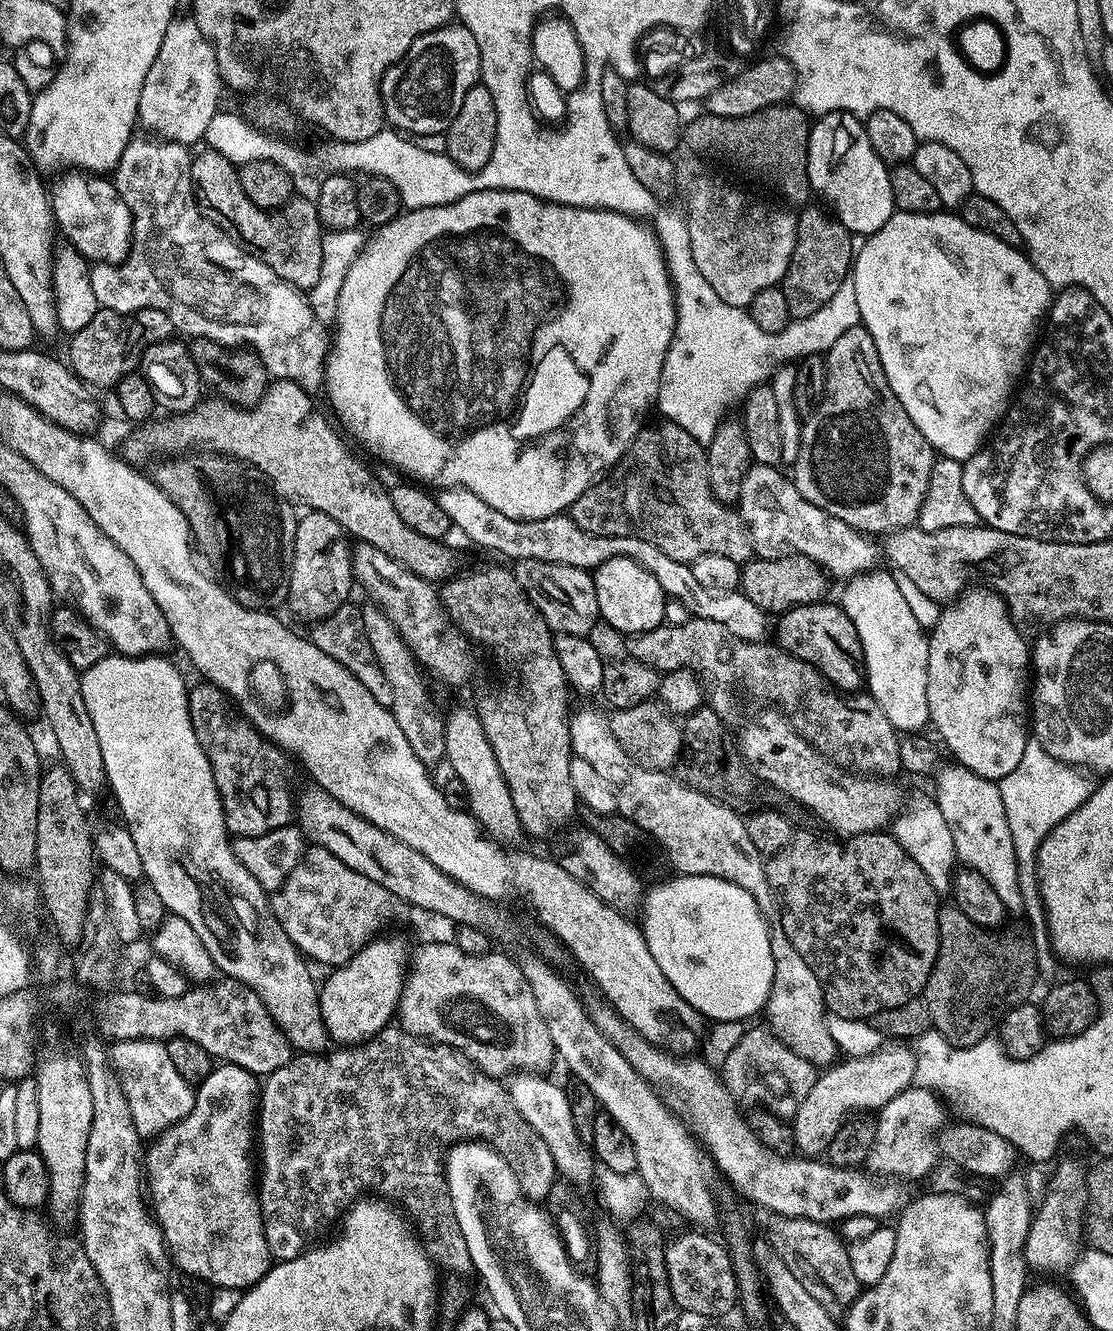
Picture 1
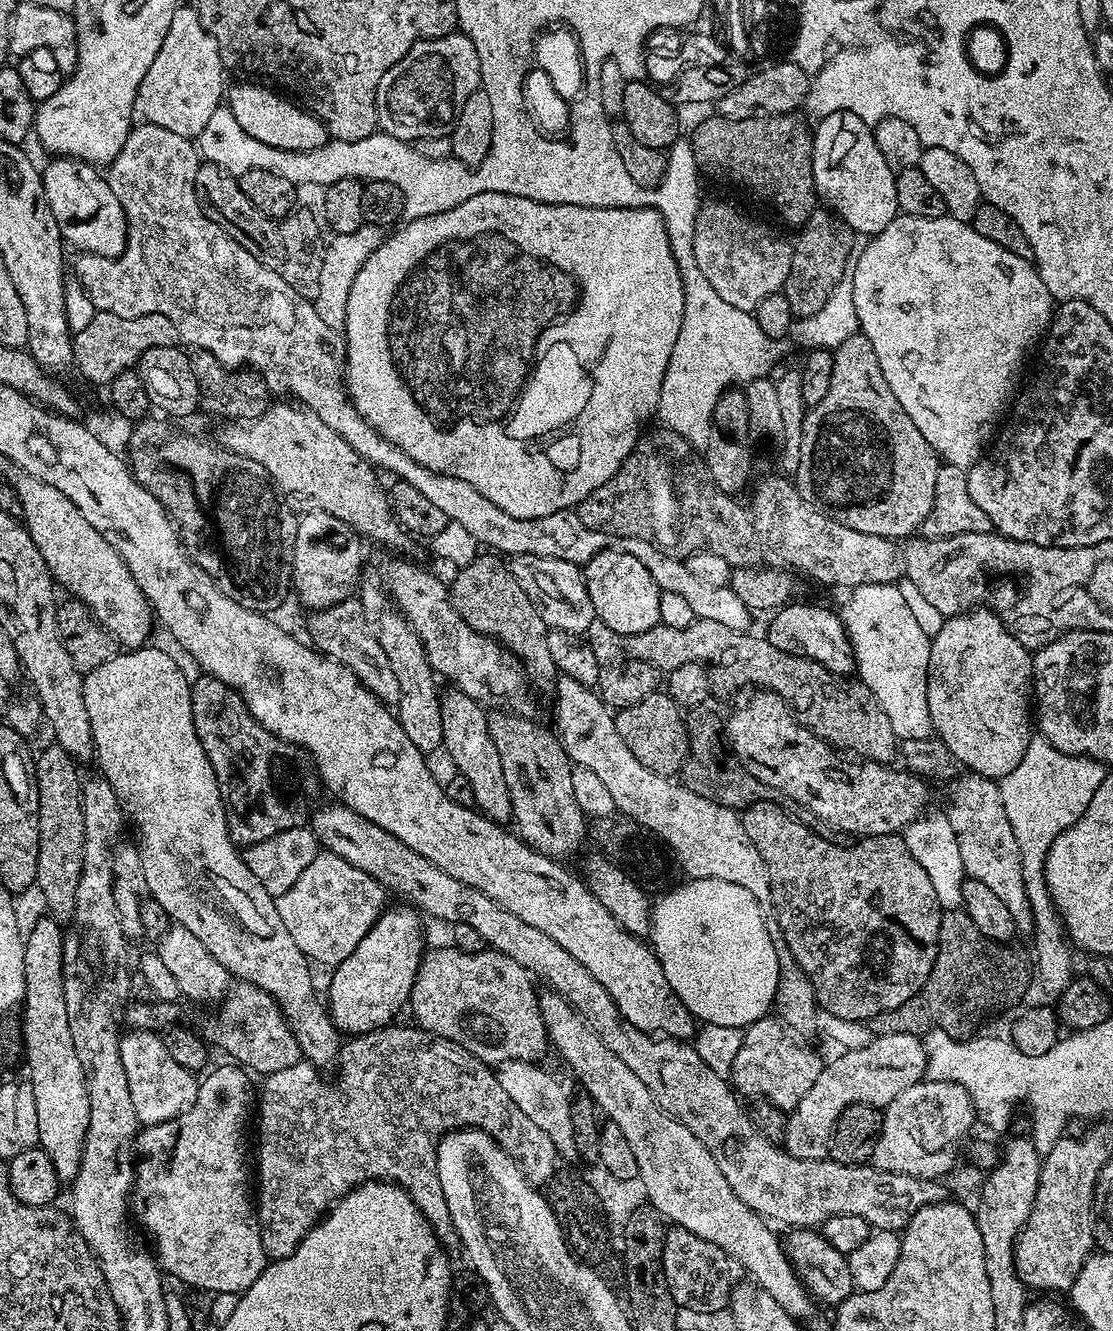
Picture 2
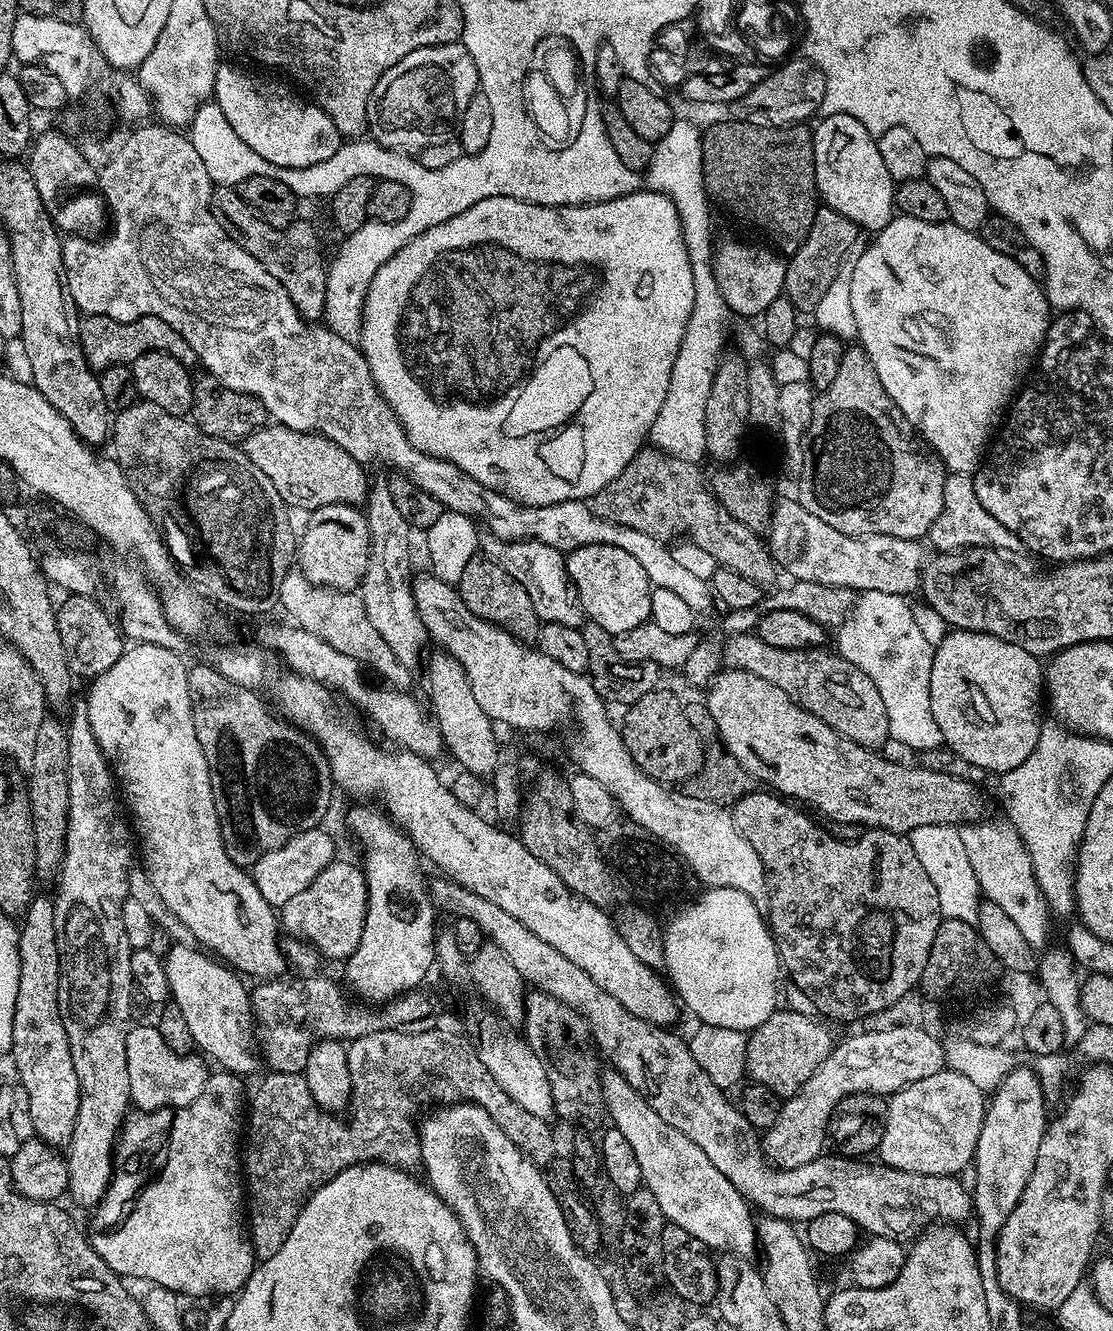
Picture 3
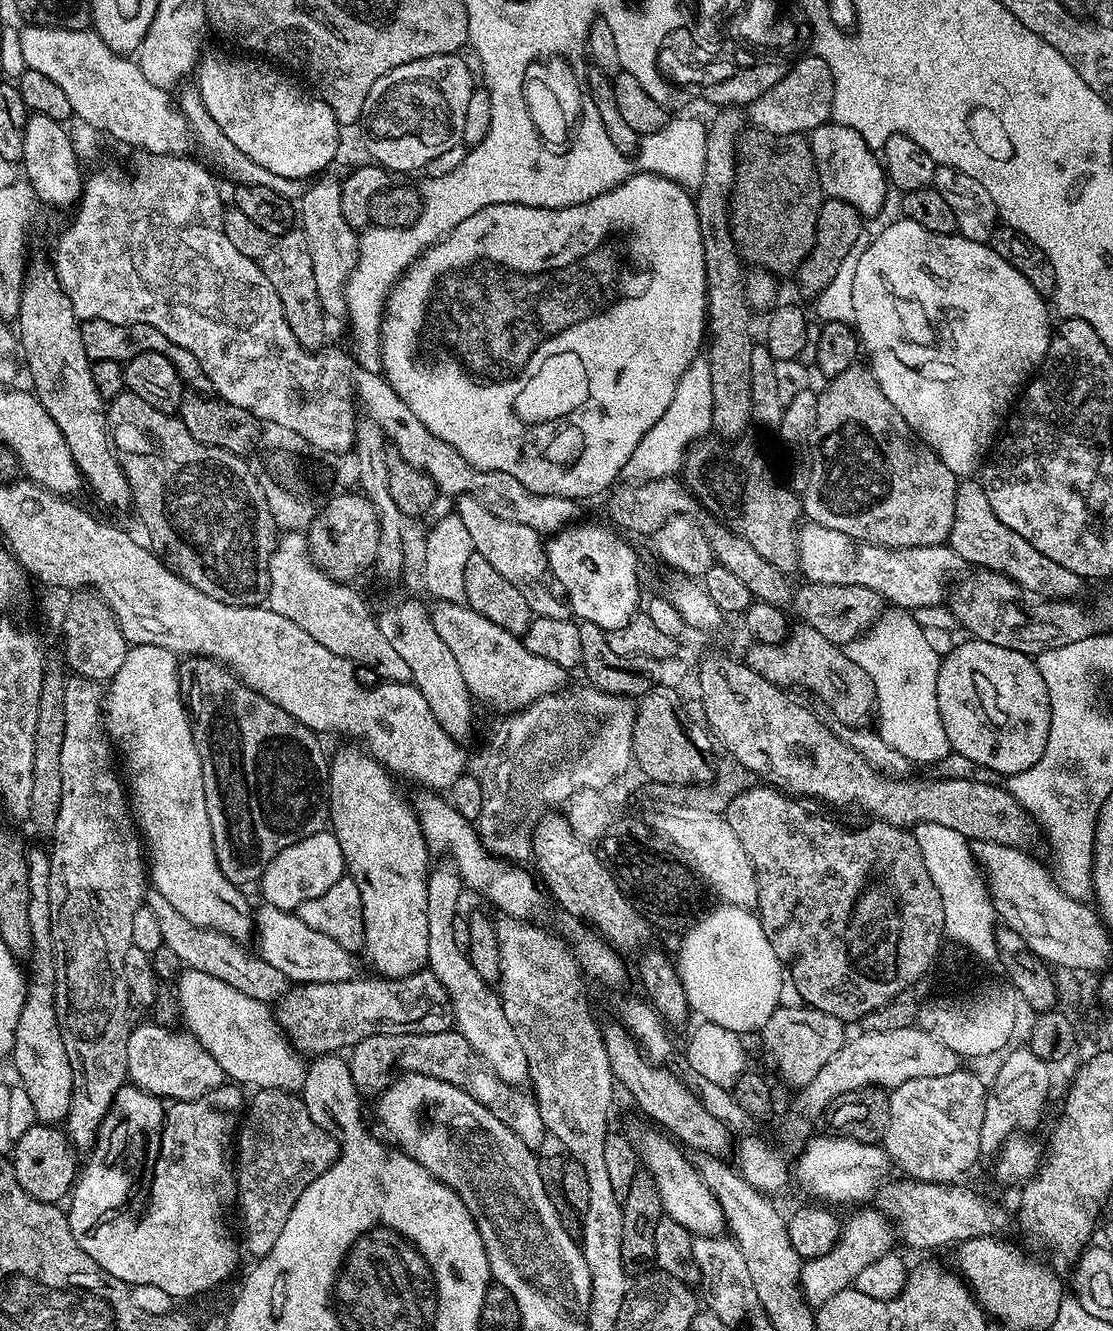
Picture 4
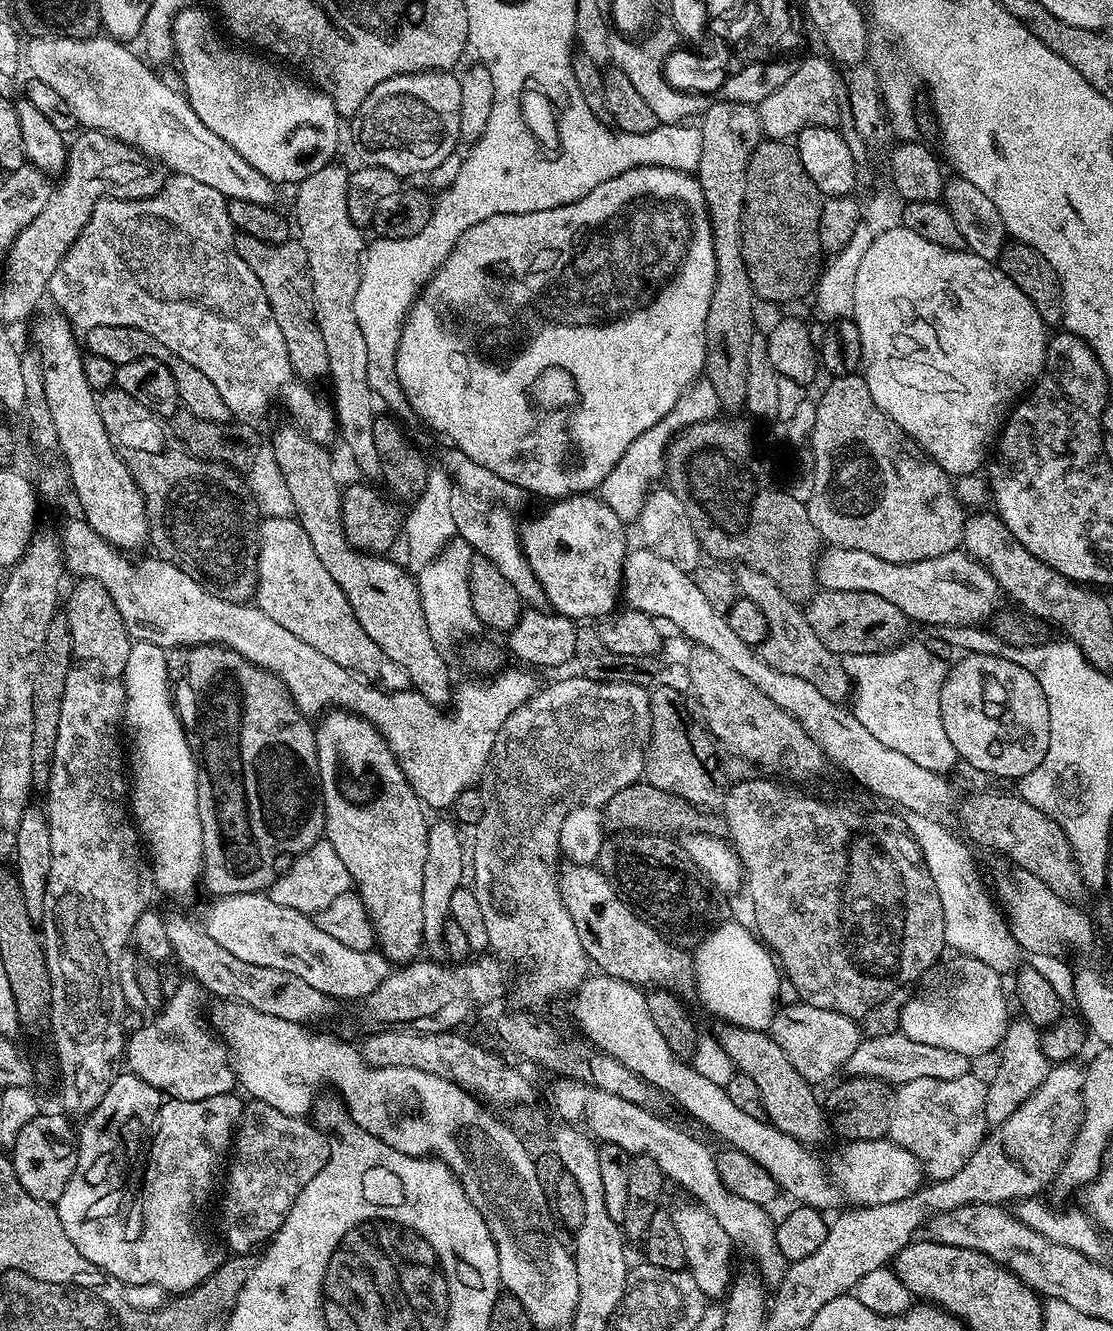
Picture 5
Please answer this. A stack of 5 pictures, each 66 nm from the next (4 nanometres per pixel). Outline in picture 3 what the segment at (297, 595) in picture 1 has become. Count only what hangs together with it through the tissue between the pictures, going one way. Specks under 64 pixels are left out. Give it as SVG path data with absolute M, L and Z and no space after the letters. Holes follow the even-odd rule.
M331 504L311 509L308 525L298 536L298 570L311 584L332 588L336 592L356 592L366 574L370 554L368 517L359 507L350 504Z

